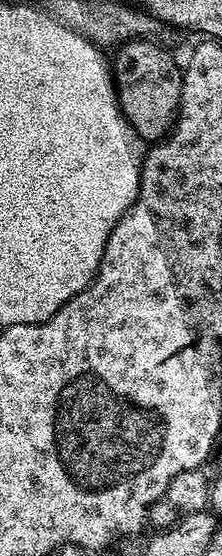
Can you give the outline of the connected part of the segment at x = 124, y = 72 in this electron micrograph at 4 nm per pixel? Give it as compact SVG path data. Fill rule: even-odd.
M155 39L124 41L114 50L115 97L125 119L145 143L158 143L170 133L178 116L182 70L169 50Z

